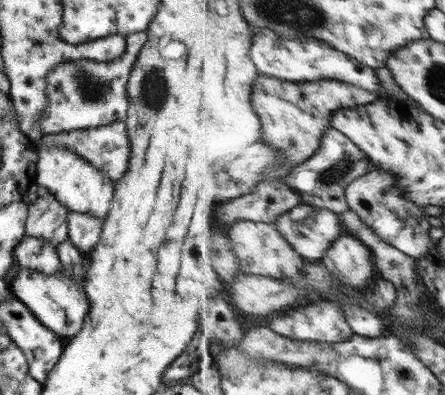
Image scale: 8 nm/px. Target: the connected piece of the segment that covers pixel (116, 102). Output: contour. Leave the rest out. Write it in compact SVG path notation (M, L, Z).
M146 31L127 34L125 54L113 62L75 60L56 66L47 76L47 106L37 120L43 134L94 129L115 121L125 121L129 108L128 78L147 37Z

